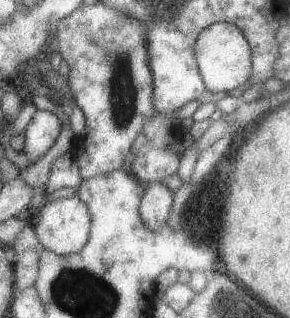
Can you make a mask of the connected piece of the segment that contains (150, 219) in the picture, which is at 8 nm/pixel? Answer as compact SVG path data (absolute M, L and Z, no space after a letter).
M165 181L149 182L143 187L138 206L139 217L149 230L157 230L157 226L166 224L172 204L172 193Z

